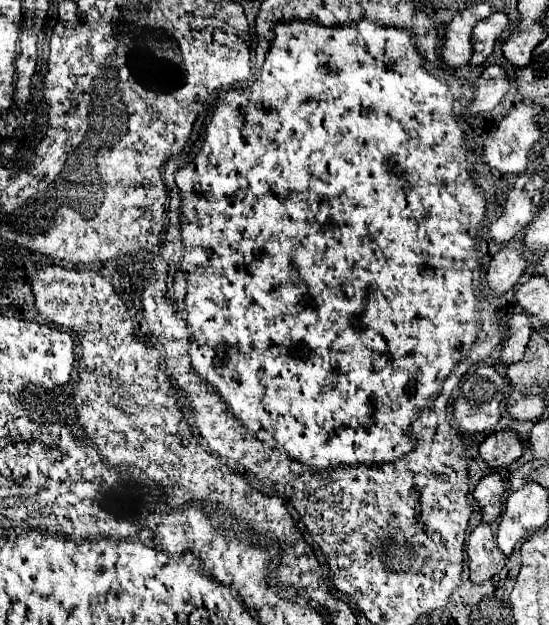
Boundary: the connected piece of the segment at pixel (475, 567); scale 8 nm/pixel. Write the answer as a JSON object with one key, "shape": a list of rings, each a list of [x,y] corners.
{"shape":[[[478,524],[466,544],[472,584],[484,584],[504,568],[506,556],[496,546],[490,524]]]}

